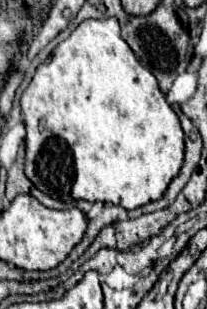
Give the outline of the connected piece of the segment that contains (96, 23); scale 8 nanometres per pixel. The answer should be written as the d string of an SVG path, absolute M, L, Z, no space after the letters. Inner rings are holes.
M115 17L83 21L53 49L23 91L21 113L27 127L25 175L39 191L59 201L85 199L137 209L161 199L183 165L185 143L179 117L159 91L153 73L137 61L121 39Z

